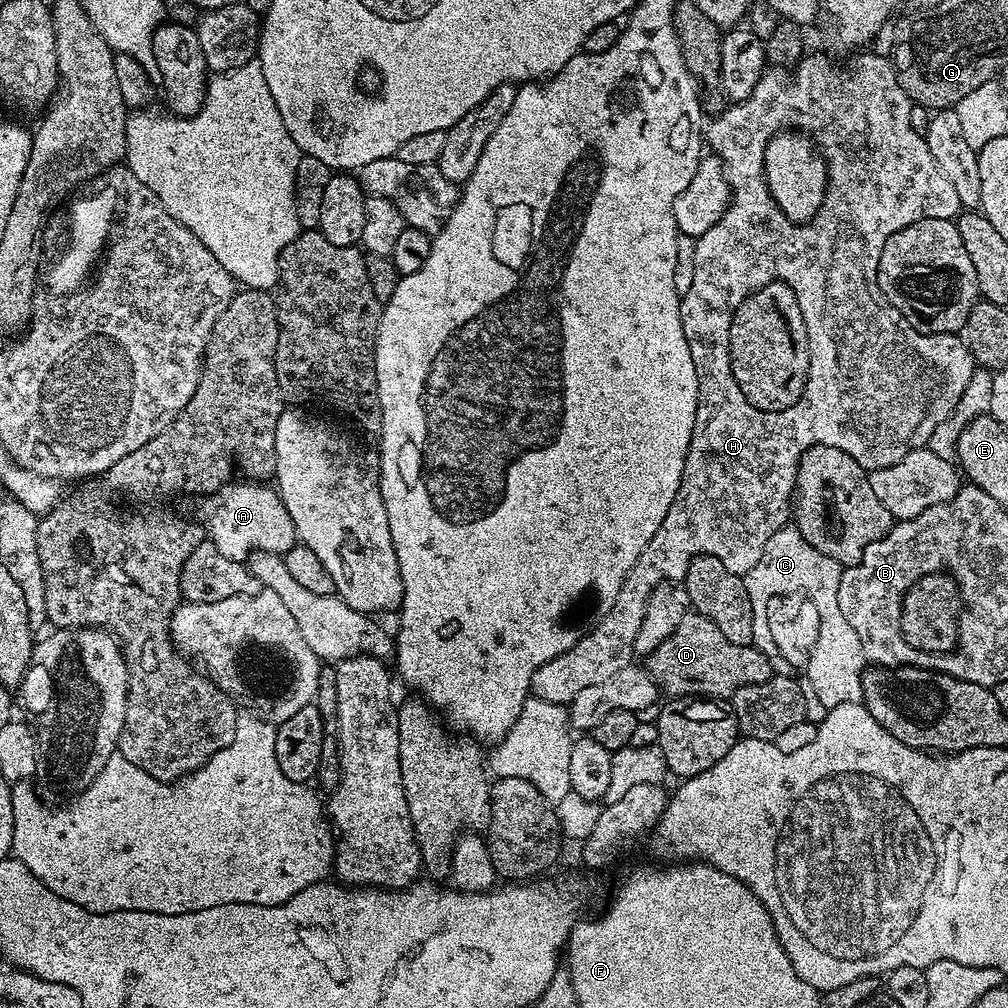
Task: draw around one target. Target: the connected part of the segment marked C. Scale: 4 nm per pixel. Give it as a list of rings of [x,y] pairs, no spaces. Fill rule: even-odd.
[[[785,526],[766,542],[766,550],[762,550],[762,558],[744,577],[746,594],[750,594],[750,606],[757,618],[765,615],[765,609],[776,595],[803,593],[816,604],[820,615],[820,633],[816,649],[816,668],[806,668],[806,684],[811,695],[827,710],[839,704],[854,704],[863,697],[862,682],[866,670],[866,661],[862,642],[858,642],[858,634],[848,632],[850,622],[844,624],[840,620],[842,610],[838,610],[838,582],[842,566],[834,562],[834,558],[826,558],[795,526]]]

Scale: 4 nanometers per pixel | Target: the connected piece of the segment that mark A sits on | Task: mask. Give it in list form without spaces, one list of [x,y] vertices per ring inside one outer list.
[[[229,482],[220,489],[220,501],[208,512],[206,536],[211,547],[216,548],[222,556],[238,561],[257,552],[269,552],[275,556],[283,556],[285,552],[289,552],[298,543],[296,527],[279,491],[264,482],[236,483]]]

